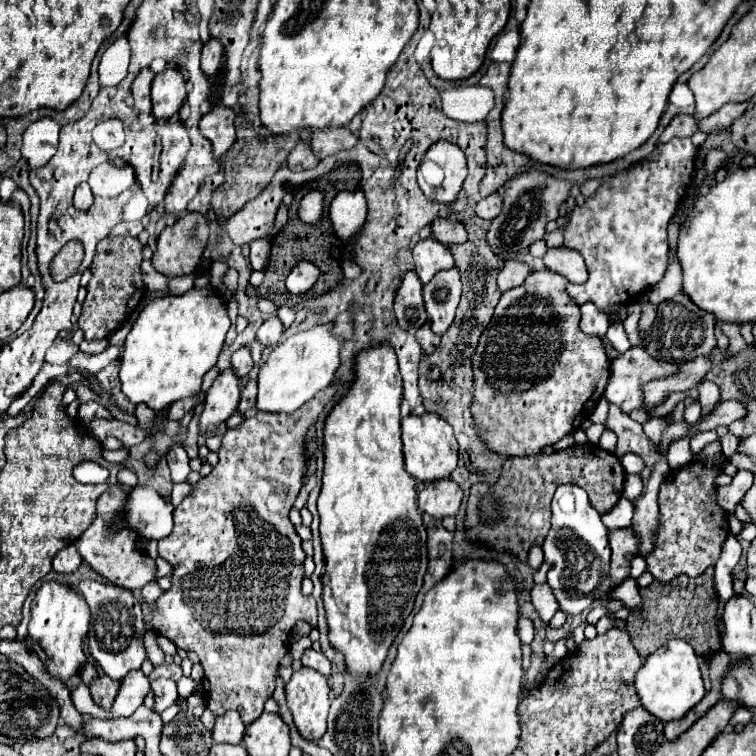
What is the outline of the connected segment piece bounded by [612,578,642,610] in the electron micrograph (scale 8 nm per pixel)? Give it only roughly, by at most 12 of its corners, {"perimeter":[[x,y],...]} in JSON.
{"perimeter":[[634,578],[624,580],[612,598],[624,600],[626,608],[636,608],[642,600],[638,582]]}

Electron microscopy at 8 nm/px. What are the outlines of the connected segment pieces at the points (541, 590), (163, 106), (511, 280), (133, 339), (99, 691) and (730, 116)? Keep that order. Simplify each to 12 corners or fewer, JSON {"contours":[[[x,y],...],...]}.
{"contours":[[[536,584],[532,604],[544,622],[558,610],[556,596],[546,584]],[[168,66],[152,80],[152,114],[170,118],[186,100],[186,78]],[[508,260],[498,274],[498,288],[520,286],[530,274],[522,260]],[[210,288],[154,298],[122,392],[162,412],[196,394],[230,328]],[[100,676],[90,694],[100,708],[112,708],[118,682]],[[744,104],[722,106],[718,112],[698,120],[706,134],[728,128],[746,110]]]}

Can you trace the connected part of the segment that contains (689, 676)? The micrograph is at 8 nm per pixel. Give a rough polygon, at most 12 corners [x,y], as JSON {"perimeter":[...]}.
{"perimeter":[[668,640],[638,670],[642,706],[664,722],[706,694],[696,652]]}

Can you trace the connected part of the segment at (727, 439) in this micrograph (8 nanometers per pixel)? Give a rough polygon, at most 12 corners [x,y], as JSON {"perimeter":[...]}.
{"perimeter":[[734,434],[722,438],[722,452],[730,456],[736,452],[740,438]]}

